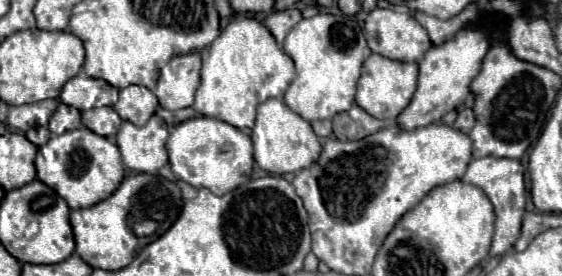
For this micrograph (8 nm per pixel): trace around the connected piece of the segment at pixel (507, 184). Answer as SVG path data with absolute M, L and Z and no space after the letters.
M479 158L473 160L465 172L465 176L461 178L467 184L473 184L477 188L481 188L487 198L493 202L495 206L495 236L493 236L493 244L491 244L491 256L499 256L505 254L513 248L515 240L521 234L521 220L523 220L523 212L525 212L525 180L523 180L523 166L519 160L511 160L511 158Z

